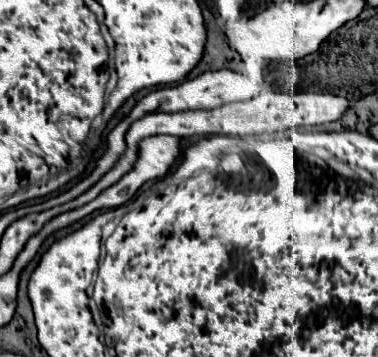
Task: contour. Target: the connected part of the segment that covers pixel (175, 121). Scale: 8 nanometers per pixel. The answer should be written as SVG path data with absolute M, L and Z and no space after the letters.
M261 92L259 96L251 98L251 100L243 100L243 102L233 102L233 104L223 104L221 108L213 108L213 110L185 110L185 112L175 112L175 114L163 114L163 112L157 112L157 114L149 114L149 116L143 116L141 120L135 120L127 134L125 134L125 142L127 142L127 150L121 154L121 158L117 160L117 164L97 182L93 184L87 192L83 192L81 196L57 206L57 208L51 208L51 210L45 210L45 212L37 212L37 214L27 214L21 218L21 248L25 246L25 240L29 236L33 236L37 230L41 230L41 226L51 220L53 216L61 214L61 212L67 212L67 210L73 210L77 206L83 206L87 202L91 202L93 198L97 198L105 188L113 186L125 172L129 172L129 168L133 168L133 162L137 158L137 148L139 148L139 142L147 136L157 136L157 134L169 134L169 136L207 136L207 134L227 134L227 136L245 136L245 134L269 134L269 132L279 132L279 130L287 130L287 128L293 128L297 124L303 124L303 108L299 106L297 98L285 94L285 92Z

